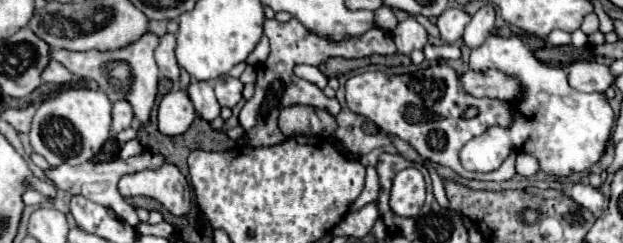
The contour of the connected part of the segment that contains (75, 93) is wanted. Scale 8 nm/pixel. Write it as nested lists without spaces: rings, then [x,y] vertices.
[[[86,87],[60,91],[56,97],[42,101],[42,105],[36,109],[30,129],[30,145],[50,165],[86,163],[100,151],[104,141],[110,137],[110,127],[112,127],[110,111],[112,111],[112,101],[102,91]]]

